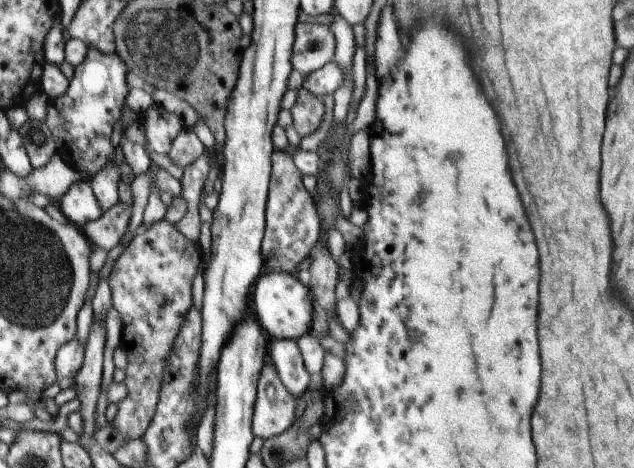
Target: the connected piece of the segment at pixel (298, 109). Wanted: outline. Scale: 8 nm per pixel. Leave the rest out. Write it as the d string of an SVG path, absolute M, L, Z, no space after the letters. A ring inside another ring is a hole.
M299 88L296 101L290 108L290 112L292 126L302 139L316 131L319 126L321 116L323 116L323 103L310 92Z

